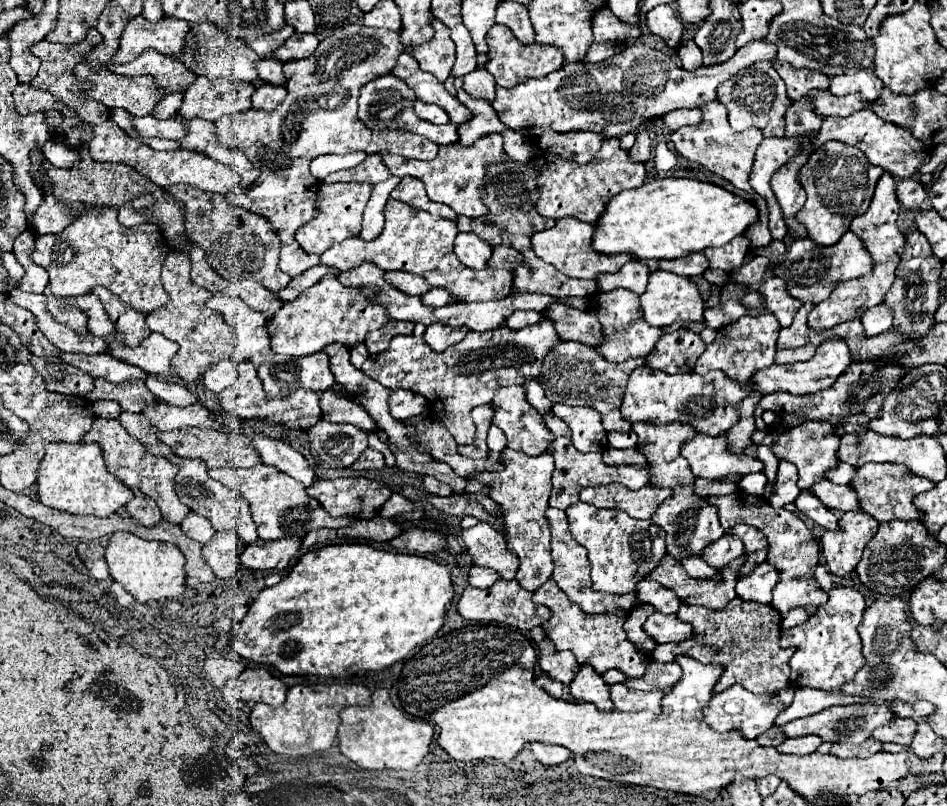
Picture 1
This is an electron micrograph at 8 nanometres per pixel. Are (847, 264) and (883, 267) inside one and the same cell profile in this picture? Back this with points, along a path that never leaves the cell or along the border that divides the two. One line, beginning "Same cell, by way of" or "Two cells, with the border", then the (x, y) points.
Two cells, with the border (827, 298), (839, 283), (868, 276), (873, 271), (873, 259), (870, 252), (866, 249), (860, 237), (856, 235), (856, 232), (850, 230)

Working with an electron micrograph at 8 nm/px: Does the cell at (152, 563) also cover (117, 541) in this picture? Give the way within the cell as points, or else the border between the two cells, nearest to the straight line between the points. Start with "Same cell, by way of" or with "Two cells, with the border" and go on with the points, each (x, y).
Same cell, by way of (133, 554)

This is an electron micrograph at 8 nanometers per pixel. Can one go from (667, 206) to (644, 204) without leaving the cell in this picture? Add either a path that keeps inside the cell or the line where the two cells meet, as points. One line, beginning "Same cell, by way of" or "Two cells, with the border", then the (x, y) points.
Same cell, by way of (655, 204)

